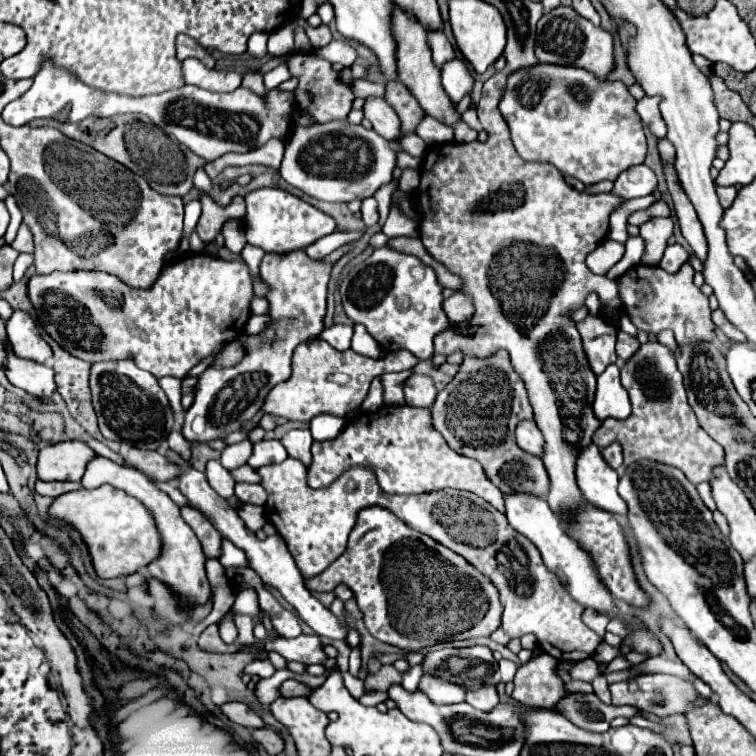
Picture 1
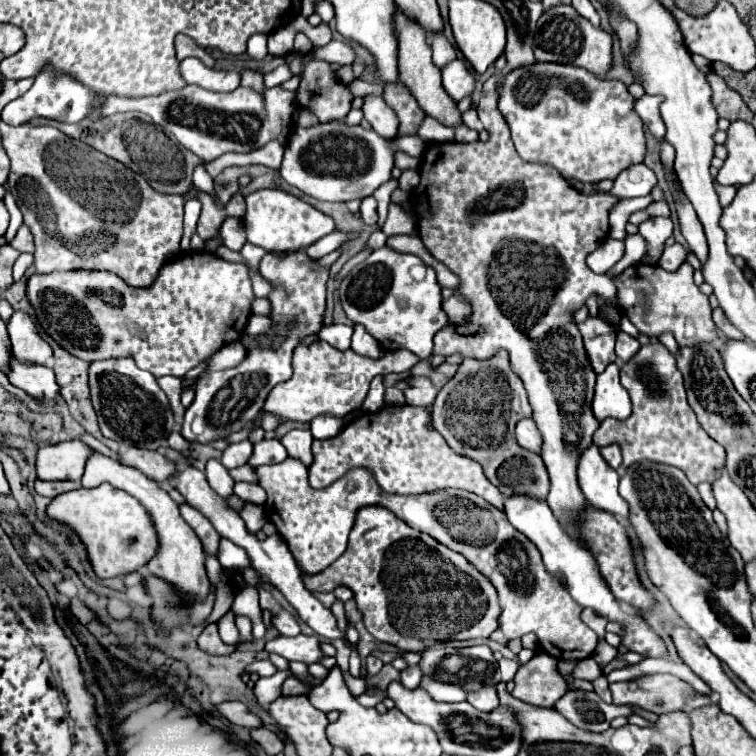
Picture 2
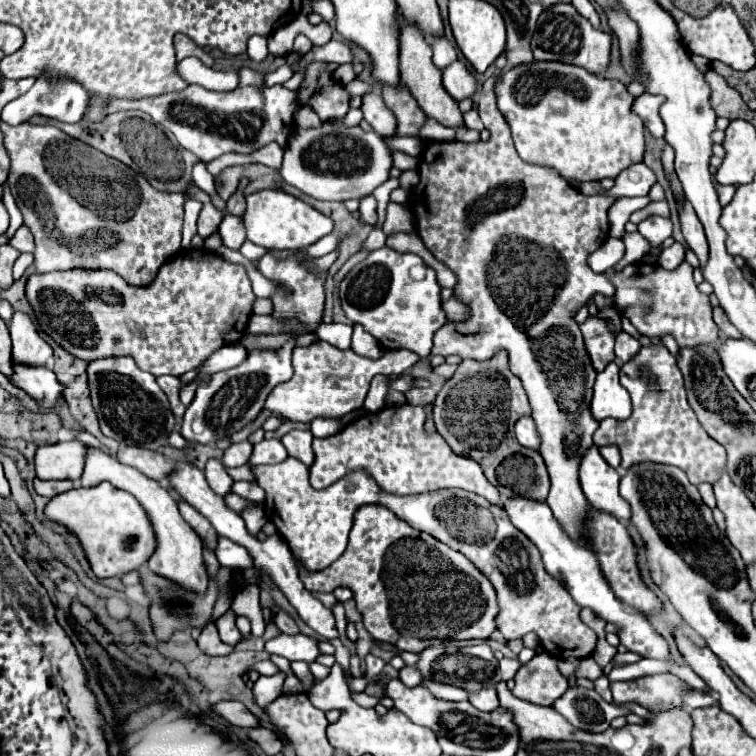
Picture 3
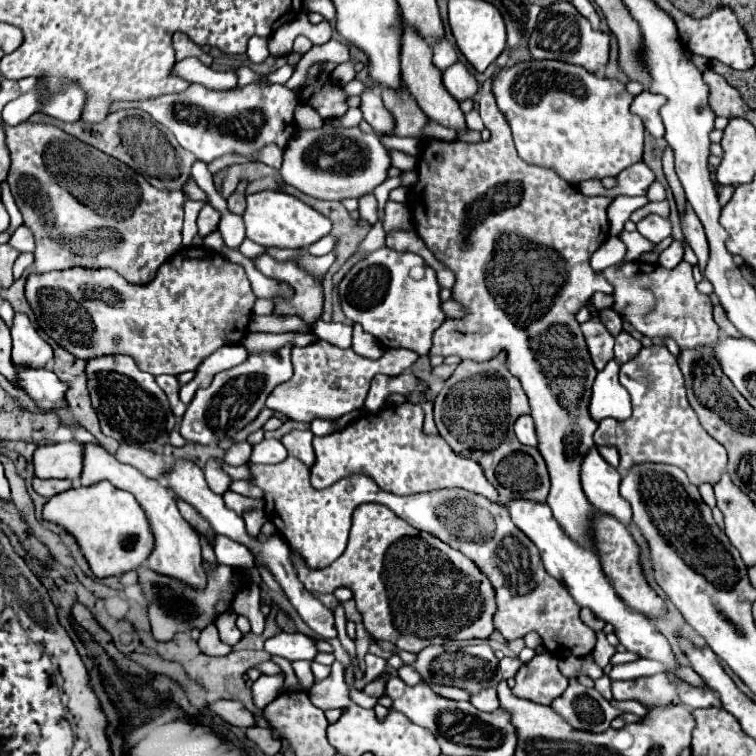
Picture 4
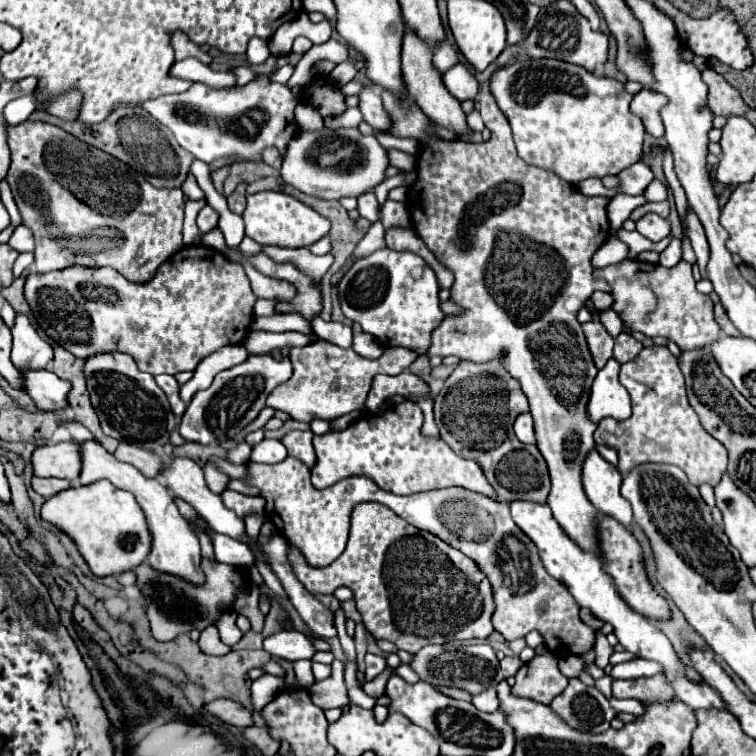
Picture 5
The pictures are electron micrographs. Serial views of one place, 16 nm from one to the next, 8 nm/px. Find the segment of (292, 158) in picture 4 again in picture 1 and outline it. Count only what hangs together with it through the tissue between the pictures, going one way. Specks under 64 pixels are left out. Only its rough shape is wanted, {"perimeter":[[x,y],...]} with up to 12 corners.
{"perimeter":[[346,120],[294,126],[280,176],[326,202],[392,180],[396,146]]}

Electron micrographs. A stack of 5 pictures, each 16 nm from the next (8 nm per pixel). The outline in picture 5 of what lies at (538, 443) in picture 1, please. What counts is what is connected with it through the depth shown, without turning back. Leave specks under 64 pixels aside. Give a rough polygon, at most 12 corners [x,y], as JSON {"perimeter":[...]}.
{"perimeter":[[530,412],[514,422],[514,432],[520,442],[534,444],[534,428]]}

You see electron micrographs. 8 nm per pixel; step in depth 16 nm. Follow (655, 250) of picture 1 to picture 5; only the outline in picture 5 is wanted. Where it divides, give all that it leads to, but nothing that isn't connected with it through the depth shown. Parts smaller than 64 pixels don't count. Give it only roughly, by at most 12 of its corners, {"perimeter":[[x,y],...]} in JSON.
{"perimeter":[[656,214],[636,220],[636,230],[652,242],[670,236],[670,222]]}

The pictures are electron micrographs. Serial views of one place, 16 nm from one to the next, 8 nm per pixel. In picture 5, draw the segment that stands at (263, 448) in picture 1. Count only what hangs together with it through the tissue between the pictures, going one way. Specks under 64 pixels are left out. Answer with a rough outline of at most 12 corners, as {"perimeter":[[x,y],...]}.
{"perimeter":[[264,438],[250,460],[276,464],[288,456],[280,440]]}

